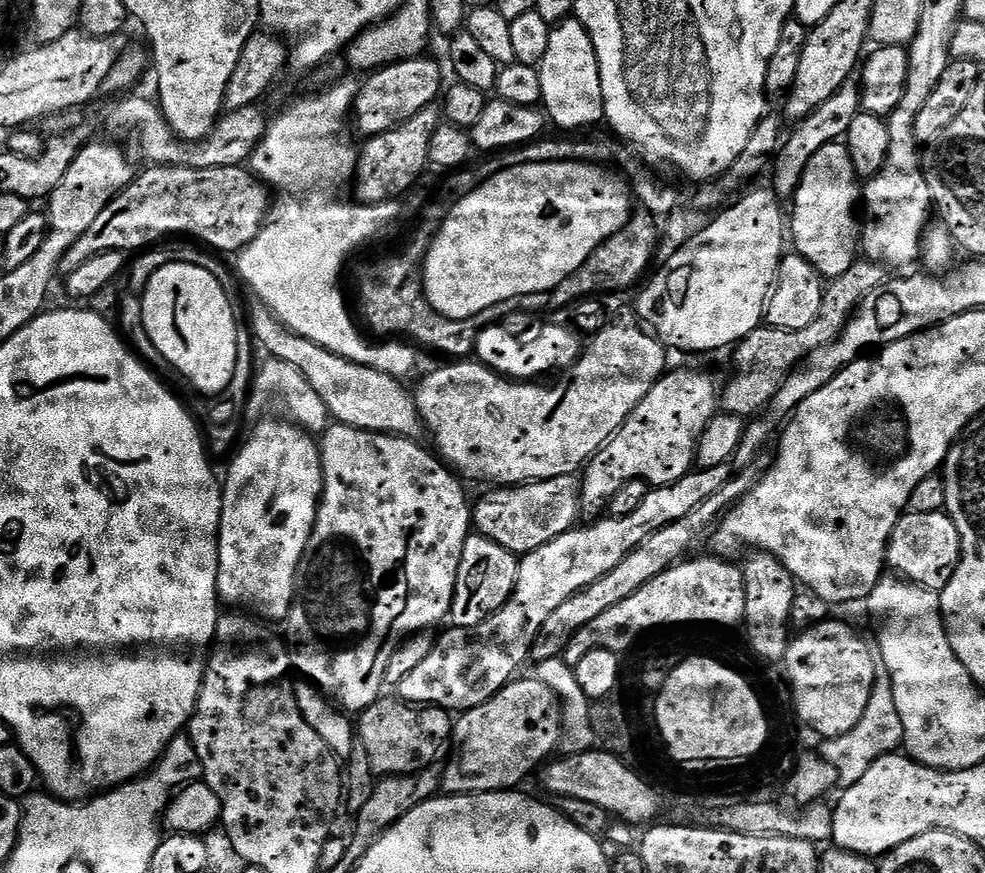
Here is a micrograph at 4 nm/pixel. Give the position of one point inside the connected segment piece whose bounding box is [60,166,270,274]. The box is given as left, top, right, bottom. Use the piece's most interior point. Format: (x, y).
(226, 208)

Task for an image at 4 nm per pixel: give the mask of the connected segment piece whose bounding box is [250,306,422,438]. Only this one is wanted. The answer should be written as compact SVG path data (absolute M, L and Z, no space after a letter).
M256 306L250 323L252 339L265 348L267 355L280 359L285 369L299 373L313 387L328 407L328 415L337 424L351 428L361 428L367 432L385 432L387 436L419 437L422 432L420 411L416 408L416 399L411 391L403 388L395 376L379 372L365 364L356 364L342 358L306 338L297 332L291 332L271 311Z

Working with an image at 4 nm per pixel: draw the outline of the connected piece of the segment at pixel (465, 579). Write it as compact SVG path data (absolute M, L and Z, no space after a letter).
M479 534L469 535L458 566L450 620L457 628L473 628L491 618L512 596L520 569L517 553L506 550L497 540Z

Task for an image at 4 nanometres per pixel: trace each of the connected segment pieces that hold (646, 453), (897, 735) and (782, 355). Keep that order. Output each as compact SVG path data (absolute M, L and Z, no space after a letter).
M680 368L677 372L665 371L658 383L634 406L621 428L590 457L579 477L581 504L580 511L585 517L596 518L609 507L611 500L631 480L644 480L653 488L678 482L693 471L696 463L696 447L702 434L715 416L718 415L718 384L712 376L695 372L692 368Z
M869 630L861 633L866 650L870 651L870 658L873 659L875 668L875 684L872 687L870 701L867 702L867 708L858 725L853 730L838 737L825 739L818 749L821 759L835 771L837 781L841 789L854 786L862 774L878 760L886 755L897 753L904 743L904 731L902 730L902 720L898 715L897 706L894 703L892 675L886 668L886 662L883 661L882 648L878 643L875 631Z
M867 258L857 259L850 270L846 270L846 274L835 277L825 287L822 310L818 310L818 318L814 318L810 326L805 326L802 330L778 330L767 326L755 328L735 349L737 352L732 360L732 377L729 378L728 385L725 388L723 385L722 388L723 411L745 418L761 415L771 404L774 394L778 394L784 379L796 371L814 350L837 340L862 298L866 298L870 290L883 284L885 279L885 265L875 264Z

